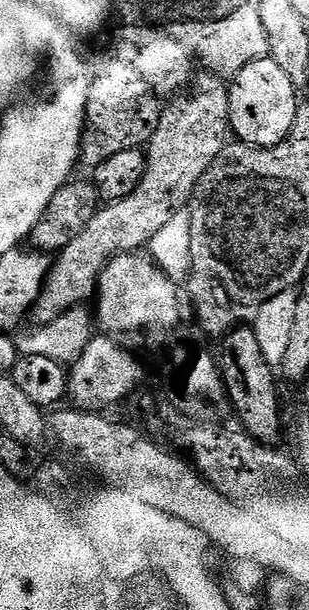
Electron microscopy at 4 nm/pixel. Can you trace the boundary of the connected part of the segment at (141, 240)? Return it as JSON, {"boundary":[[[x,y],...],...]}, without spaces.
{"boundary":[[[203,72],[200,78],[198,75],[190,92],[163,106],[157,132],[153,132],[145,147],[147,164],[141,184],[125,200],[109,202],[98,209],[84,231],[54,259],[33,307],[33,318],[38,325],[47,326],[65,312],[82,307],[86,298],[94,299],[99,277],[113,258],[150,247],[153,236],[177,212],[190,207],[201,176],[209,172],[213,160],[228,145],[230,120],[228,83],[210,72]]]}

